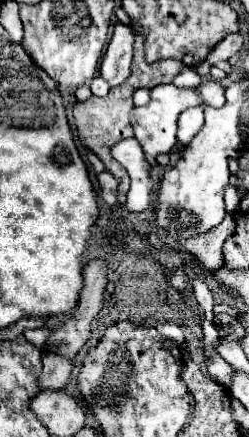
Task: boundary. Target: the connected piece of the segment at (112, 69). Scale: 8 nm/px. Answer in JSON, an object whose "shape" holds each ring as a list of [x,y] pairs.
{"shape":[[[117,23],[113,39],[107,47],[107,53],[103,57],[99,75],[111,85],[121,85],[131,75],[131,61],[133,61],[133,41],[135,33],[129,25]]]}

